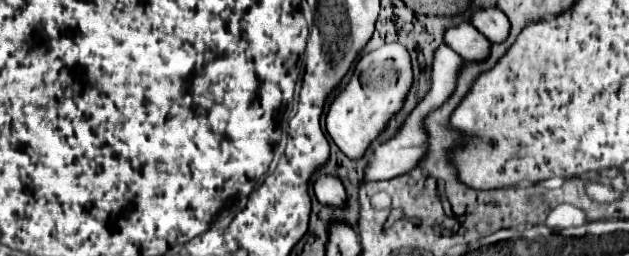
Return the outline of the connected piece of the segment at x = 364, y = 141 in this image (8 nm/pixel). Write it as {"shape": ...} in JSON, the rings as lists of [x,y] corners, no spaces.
{"shape":[[[388,43],[370,53],[364,53],[354,63],[350,83],[344,87],[344,91],[336,95],[326,115],[328,135],[340,147],[340,151],[346,153],[350,159],[362,157],[368,145],[386,127],[388,119],[402,107],[410,85],[412,85],[412,65],[406,47],[398,43]]]}

